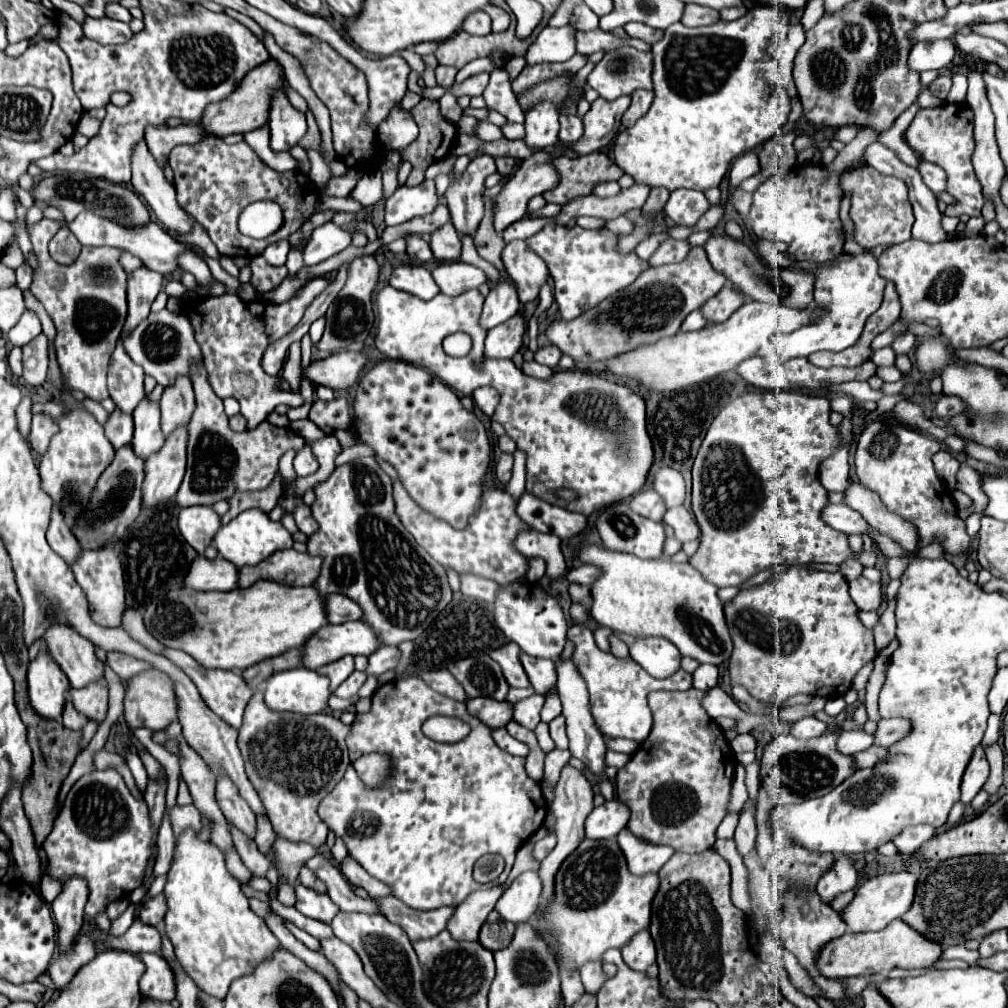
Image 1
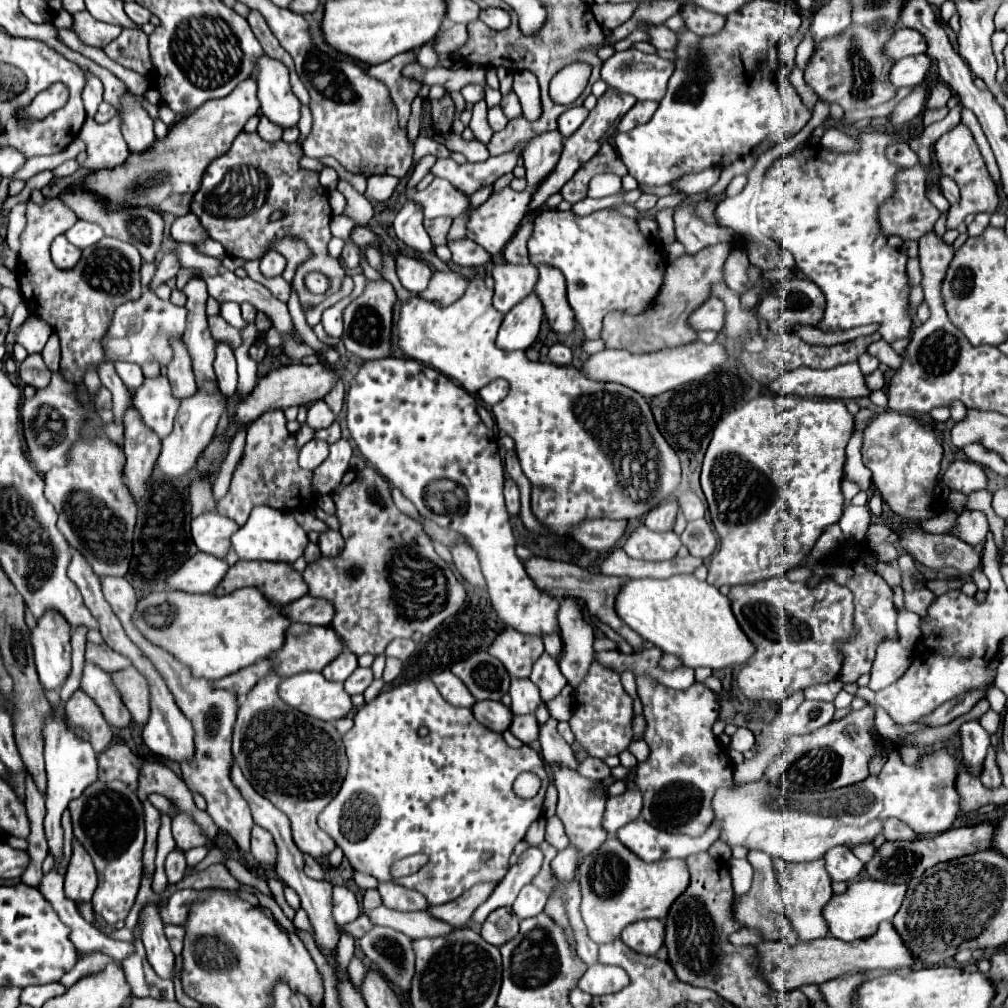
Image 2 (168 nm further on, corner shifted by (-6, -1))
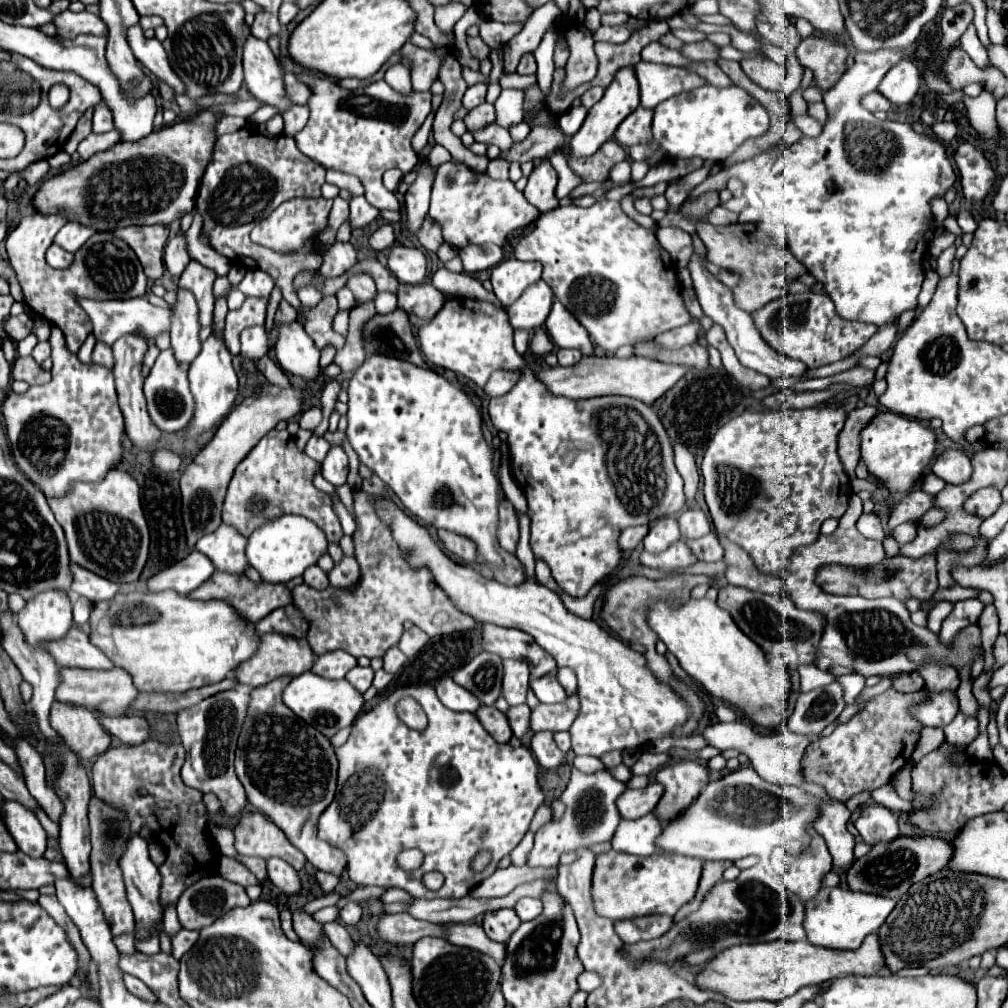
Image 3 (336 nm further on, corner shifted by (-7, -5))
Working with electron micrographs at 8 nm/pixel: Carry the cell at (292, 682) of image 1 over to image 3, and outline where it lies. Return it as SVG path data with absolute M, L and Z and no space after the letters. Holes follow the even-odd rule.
M304 672L304 674L292 678L292 682L282 692L282 700L296 716L300 716L304 722L314 726L316 730L320 730L326 738L332 738L338 730L350 726L356 720L356 716L364 704L362 694L358 690L354 690L354 686L348 680L344 680L344 678L326 680L314 672Z

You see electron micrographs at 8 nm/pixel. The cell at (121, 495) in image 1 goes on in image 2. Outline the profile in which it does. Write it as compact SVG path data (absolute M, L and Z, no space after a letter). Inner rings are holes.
M131 408L131 414L127 414L125 418L123 484L135 500L147 494L147 484L159 456L159 446L161 440L155 438L155 434L147 430L147 426L143 426L139 412Z

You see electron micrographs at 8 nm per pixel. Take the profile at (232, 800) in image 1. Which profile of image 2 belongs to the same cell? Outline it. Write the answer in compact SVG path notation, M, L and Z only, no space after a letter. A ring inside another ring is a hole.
M257 824L251 828L251 854L259 864L275 864L277 850L273 838L265 828Z

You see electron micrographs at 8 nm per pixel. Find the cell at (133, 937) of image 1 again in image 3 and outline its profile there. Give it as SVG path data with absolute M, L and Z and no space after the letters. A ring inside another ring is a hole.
M182 928L182 930L172 938L172 948L174 948L172 956L180 960L180 958L194 946L194 942L198 940L198 936L200 936L200 934L198 934L196 930L184 930L184 928Z

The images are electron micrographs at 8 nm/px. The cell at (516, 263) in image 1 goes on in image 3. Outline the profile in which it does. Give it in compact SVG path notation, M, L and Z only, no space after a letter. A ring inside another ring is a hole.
M556 300L546 320L546 328L558 348L576 348L582 356L594 356L594 344L584 326L580 326L580 322L576 322L576 318L572 318L572 314L568 314L568 310L564 310Z

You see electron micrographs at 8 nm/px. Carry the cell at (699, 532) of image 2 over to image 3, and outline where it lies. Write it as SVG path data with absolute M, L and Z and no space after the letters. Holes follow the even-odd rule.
M712 532L706 534L704 538L688 542L688 546L698 556L698 560L702 560L702 562L716 562L716 560L724 558L724 548L720 546L718 538Z

